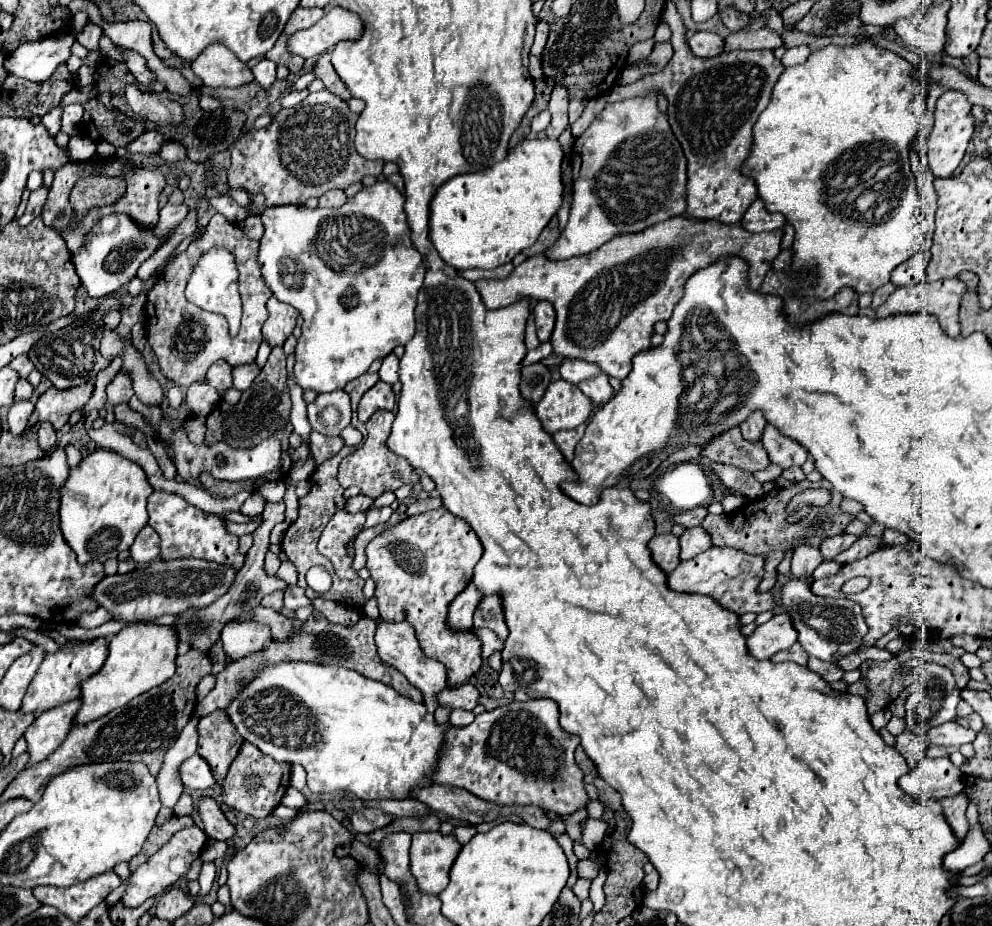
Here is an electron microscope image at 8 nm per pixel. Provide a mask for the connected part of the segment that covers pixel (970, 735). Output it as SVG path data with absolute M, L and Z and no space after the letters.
M956 721L944 723L942 727L934 727L928 731L928 739L934 745L946 745L950 749L958 749L964 743L972 743L976 739L976 731L958 725Z

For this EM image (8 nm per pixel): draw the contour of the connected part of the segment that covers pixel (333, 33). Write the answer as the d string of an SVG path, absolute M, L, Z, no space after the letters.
M334 7L314 27L294 33L288 47L292 53L310 59L332 51L340 41L356 41L362 33L364 23L360 17L342 7Z

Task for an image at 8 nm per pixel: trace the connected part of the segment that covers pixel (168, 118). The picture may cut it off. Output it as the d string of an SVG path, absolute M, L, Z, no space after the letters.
M136 85L126 89L126 101L138 117L144 121L154 121L156 125L174 125L184 119L182 107L176 101L158 97L154 93L142 93Z

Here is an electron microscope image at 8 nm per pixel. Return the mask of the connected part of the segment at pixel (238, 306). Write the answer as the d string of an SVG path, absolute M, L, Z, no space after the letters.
M228 249L206 251L198 259L198 263L186 283L186 297L190 299L190 303L194 303L206 311L224 315L230 329L240 329L242 303L240 303L240 293L238 293L238 269L234 263L234 255Z

